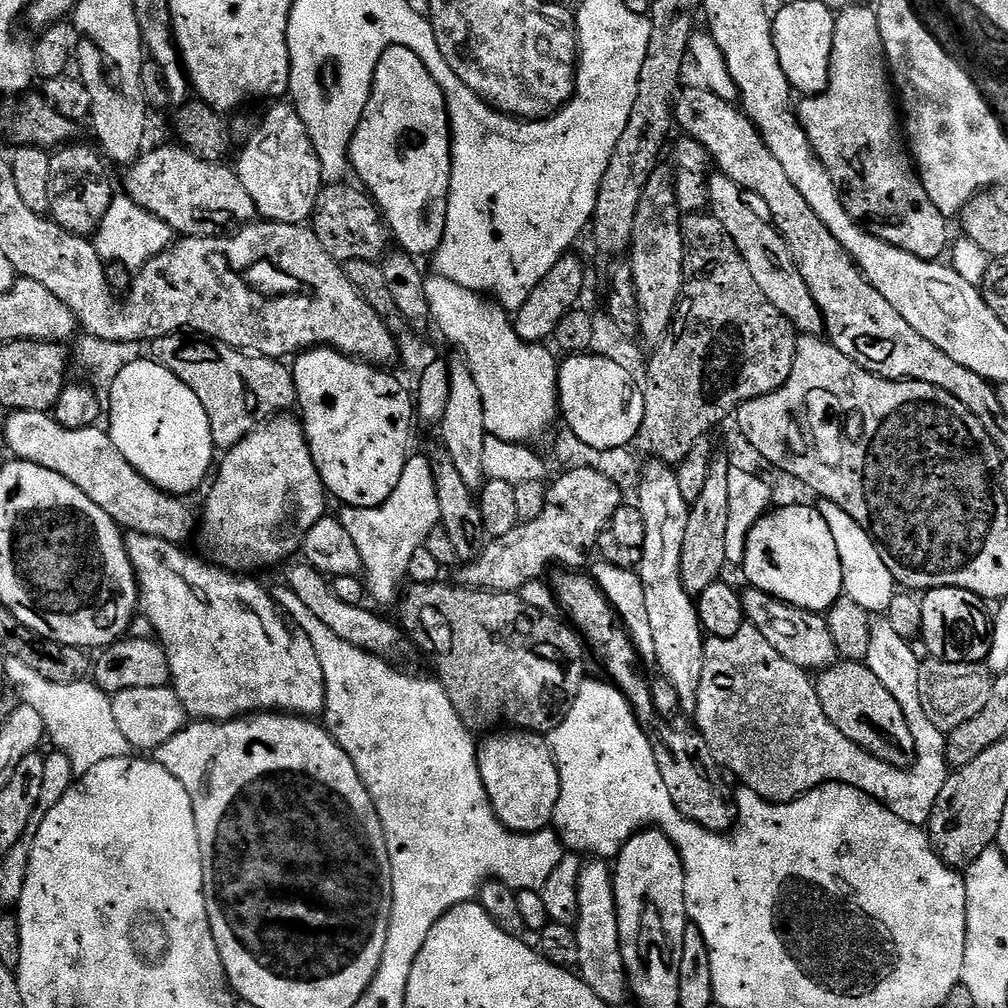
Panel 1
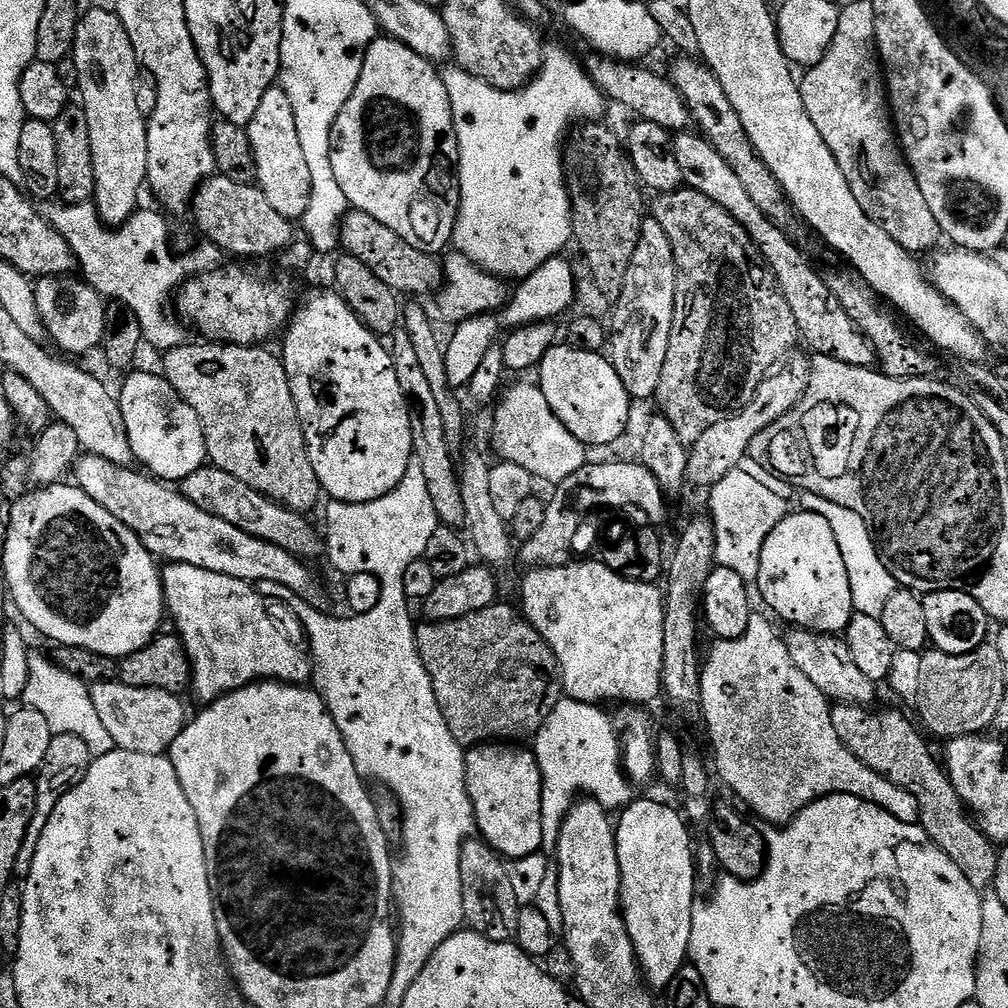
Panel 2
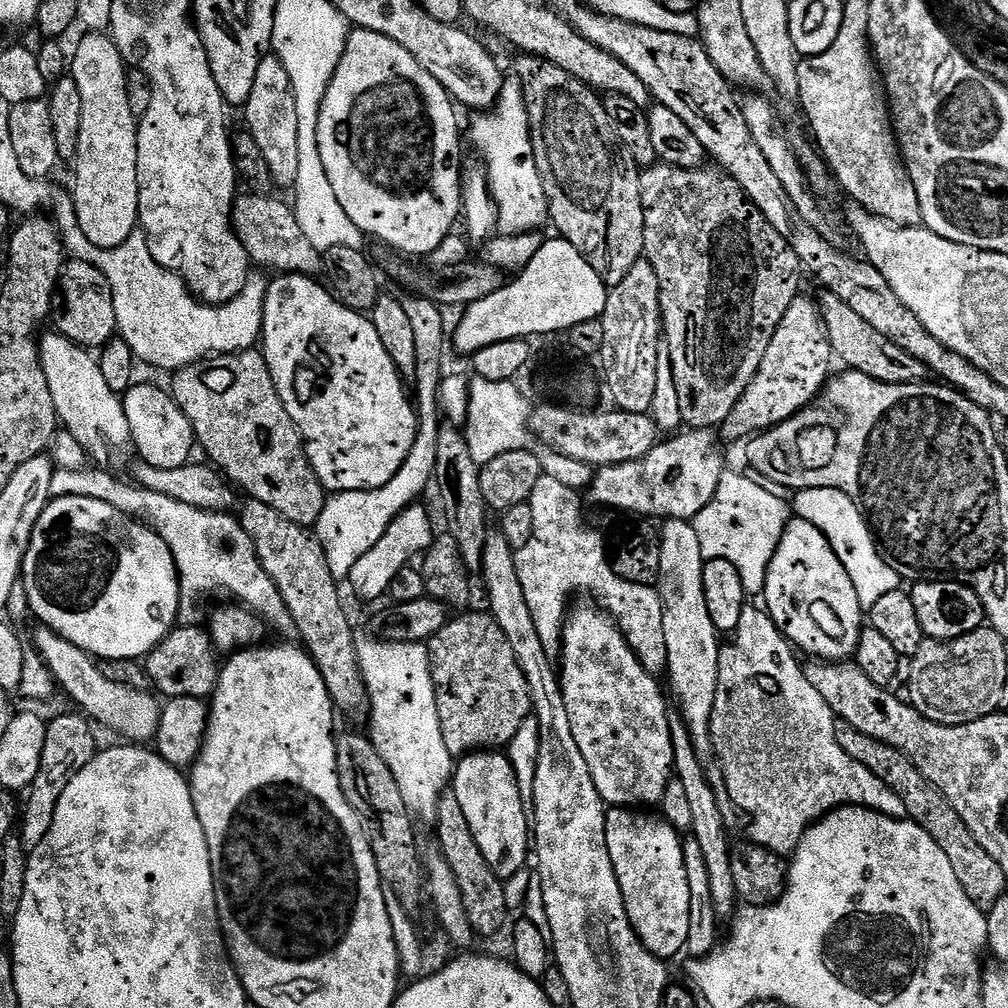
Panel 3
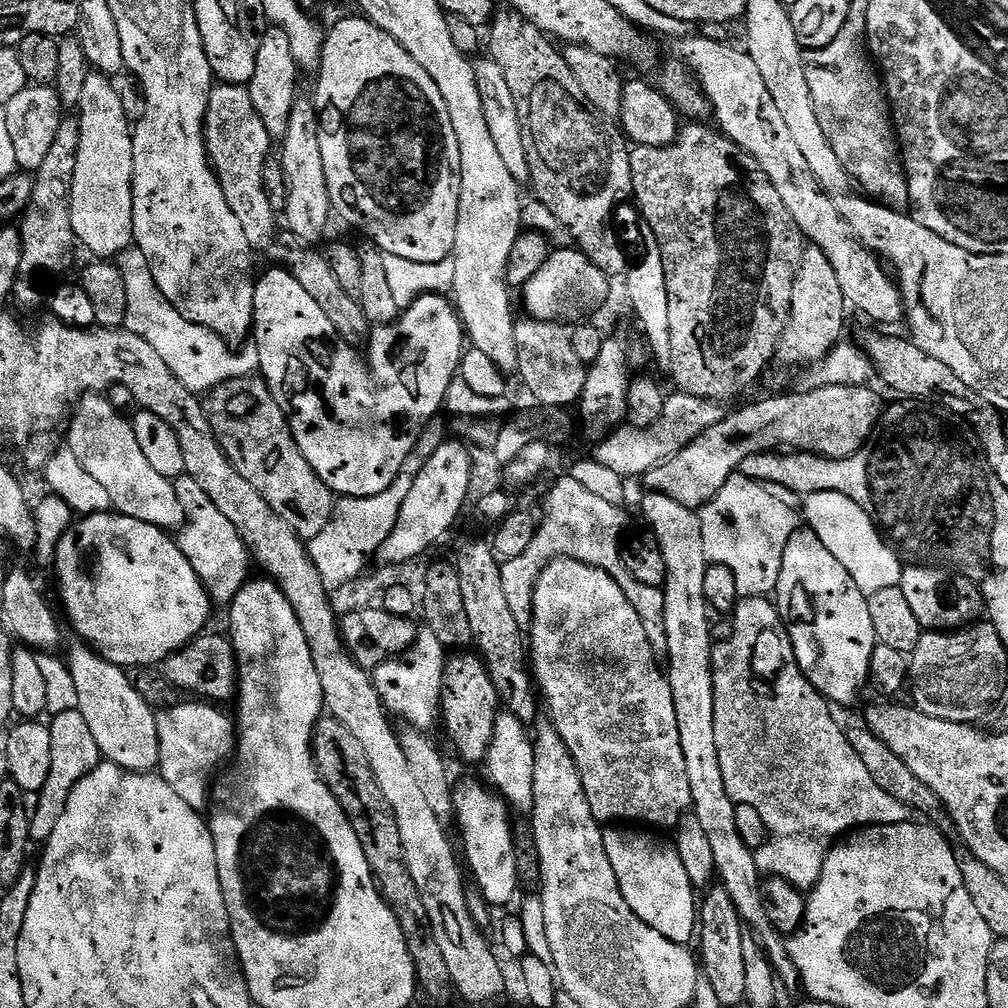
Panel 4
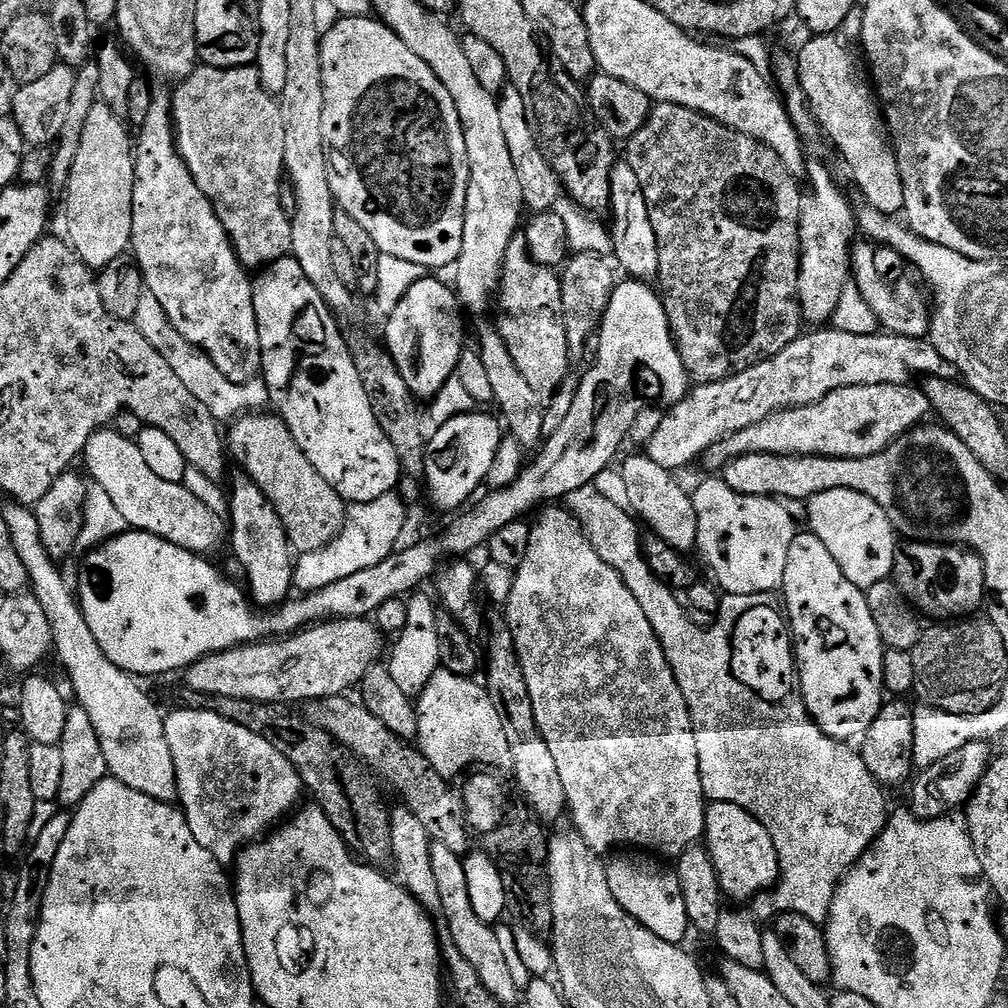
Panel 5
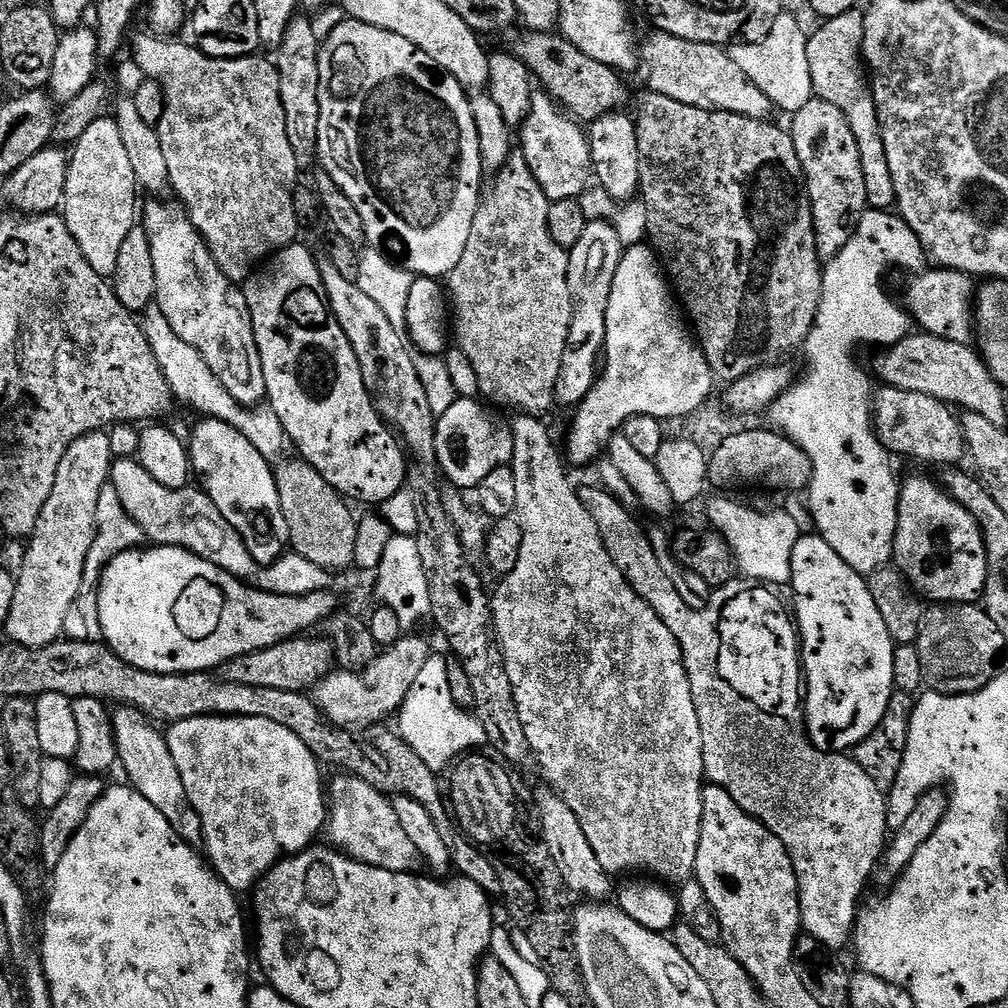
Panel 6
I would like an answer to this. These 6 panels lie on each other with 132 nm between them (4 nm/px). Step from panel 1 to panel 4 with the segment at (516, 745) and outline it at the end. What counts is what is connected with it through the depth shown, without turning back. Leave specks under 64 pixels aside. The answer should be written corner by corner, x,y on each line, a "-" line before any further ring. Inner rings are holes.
472,780
461,785
459,783
454,790
456,824
463,832
463,857
465,854
480,894
491,907
496,908
506,905
515,896
516,890
520,888
520,876
509,805
503,797
492,792

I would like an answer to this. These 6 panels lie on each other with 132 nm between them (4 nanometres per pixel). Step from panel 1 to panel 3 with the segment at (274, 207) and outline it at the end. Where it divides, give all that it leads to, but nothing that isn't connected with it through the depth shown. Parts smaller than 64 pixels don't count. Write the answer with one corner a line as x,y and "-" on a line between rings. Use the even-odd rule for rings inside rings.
275,54
265,56
254,78
254,90
243,105
242,112
248,119
247,131
262,150
270,166
273,185
291,189
298,178
298,110
294,110
294,90
290,86
290,74

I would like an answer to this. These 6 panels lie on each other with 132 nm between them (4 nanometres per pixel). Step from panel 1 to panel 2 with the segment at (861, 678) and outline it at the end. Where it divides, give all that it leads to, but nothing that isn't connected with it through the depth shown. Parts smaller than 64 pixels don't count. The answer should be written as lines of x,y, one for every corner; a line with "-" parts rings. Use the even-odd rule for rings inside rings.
836,704
832,709
834,734
838,734
860,764
870,766
874,774
894,782
894,786
906,790
906,794
914,794
920,811
918,823
926,835
948,855
958,870
962,870
970,886
978,890
991,889
998,870
997,845
974,823
968,809
958,798
937,753
935,756
931,746
924,741
925,733
892,708
884,708
881,712
872,710
858,704

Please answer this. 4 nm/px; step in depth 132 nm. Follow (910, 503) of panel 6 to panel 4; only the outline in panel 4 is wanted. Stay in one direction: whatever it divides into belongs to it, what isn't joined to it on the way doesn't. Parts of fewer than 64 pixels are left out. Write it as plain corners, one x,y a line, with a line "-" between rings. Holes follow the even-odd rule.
908,566
901,571
898,587
902,594
906,594
906,602
910,602
910,610
914,610
914,618
918,618
921,629
930,632
950,632
969,627
981,619
986,608
984,595
976,587
976,583
952,570
935,566

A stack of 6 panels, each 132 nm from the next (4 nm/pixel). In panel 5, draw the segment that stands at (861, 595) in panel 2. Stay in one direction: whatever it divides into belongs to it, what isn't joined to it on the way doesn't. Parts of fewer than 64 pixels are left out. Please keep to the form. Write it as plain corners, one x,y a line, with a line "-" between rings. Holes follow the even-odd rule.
839,488
826,490
807,501
807,527
830,550
834,562
842,566
842,574
854,582
854,586
867,590
892,576
894,558
898,547
898,533
890,518
866,494

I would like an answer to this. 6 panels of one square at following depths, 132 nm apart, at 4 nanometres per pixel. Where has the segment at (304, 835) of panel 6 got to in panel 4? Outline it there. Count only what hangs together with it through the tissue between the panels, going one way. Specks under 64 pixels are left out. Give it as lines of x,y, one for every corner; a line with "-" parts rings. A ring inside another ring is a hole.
181,702
172,708
165,708
157,715
158,740
160,742
159,775
163,776
178,798
186,802
186,806
204,810
210,804
210,789
214,777
221,771
220,763
231,757
236,751
238,729
233,717
219,712
219,707
208,702

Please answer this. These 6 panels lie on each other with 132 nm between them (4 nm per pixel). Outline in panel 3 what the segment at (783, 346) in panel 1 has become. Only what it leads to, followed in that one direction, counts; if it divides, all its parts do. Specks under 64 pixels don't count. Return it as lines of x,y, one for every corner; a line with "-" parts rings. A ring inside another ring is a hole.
657,162
651,168
645,168
640,174
640,193
642,194
642,206
644,207
644,256
654,266
654,274
658,274
658,286
660,287
660,319
664,321
663,337
666,339
666,351
673,363
675,385
678,388
678,397
681,402
681,418
689,429
711,428
719,429
726,417
738,406
742,394
750,386
753,378
758,374
758,366
762,366
762,358
766,358
766,346
770,346
770,338
778,330
778,322
786,318
786,310
790,310
790,302
801,295
800,276
802,269
800,259
794,254
794,250
770,226
766,220
766,214
750,202
750,198
734,182
734,178
727,172
716,166
702,168
676,168
672,164

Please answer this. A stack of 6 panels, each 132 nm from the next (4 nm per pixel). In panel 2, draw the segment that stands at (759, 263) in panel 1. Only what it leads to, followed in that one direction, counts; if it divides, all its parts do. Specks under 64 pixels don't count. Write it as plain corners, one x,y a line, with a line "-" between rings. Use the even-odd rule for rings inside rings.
685,130
672,141
674,156
678,158
681,181
687,187
698,190
698,194
706,194
710,202
718,202
718,206
722,206
722,210
726,210
750,234
750,238
770,266
787,304
790,305
794,322
798,322
800,340
808,343
817,356
838,358
838,362
846,362
859,368
872,368
877,363
872,344
858,330
850,314
842,310
842,302
834,298
827,279
823,275
820,277
812,269
812,264
804,257
803,250
784,233
787,231
770,218
766,218
766,214
762,214
738,174
734,174
729,162
726,162
715,146
703,135
696,132
695,134
692,130

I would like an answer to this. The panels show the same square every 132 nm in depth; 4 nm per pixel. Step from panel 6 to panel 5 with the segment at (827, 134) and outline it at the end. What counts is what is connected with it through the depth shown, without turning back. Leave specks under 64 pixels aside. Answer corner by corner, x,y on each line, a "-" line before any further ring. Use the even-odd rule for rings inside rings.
809,159
806,181
812,189
800,198
800,273
796,294
800,298
800,314
809,325
824,326
838,308
838,298
850,282
852,249
858,236
854,204
836,185
832,172
820,160
-
853,239
853,240
852,240

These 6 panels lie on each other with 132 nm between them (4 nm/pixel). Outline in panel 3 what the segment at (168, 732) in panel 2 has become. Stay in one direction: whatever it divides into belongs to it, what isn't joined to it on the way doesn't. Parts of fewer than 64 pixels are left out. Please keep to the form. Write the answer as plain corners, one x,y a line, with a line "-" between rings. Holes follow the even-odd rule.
40,626
37,629
34,638
36,651
43,655
45,665
51,672
59,691
64,691
81,708
77,709
89,721
97,725
100,723
102,727
125,736
128,739
125,741
136,746
144,746
155,741
160,726
162,704
151,691
127,688
110,682
109,679
105,679
105,675
99,673
97,661
87,652
83,652
69,640
61,638
52,628

